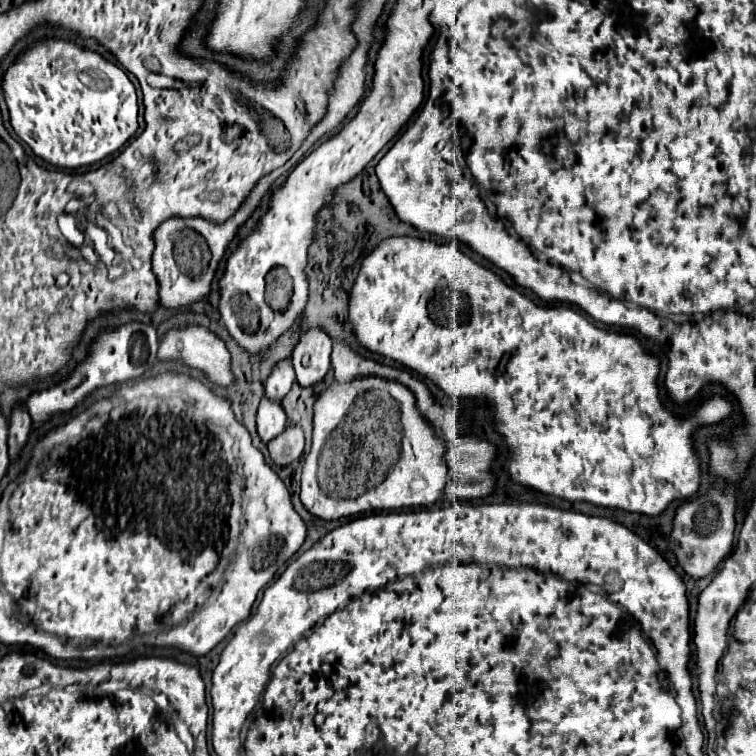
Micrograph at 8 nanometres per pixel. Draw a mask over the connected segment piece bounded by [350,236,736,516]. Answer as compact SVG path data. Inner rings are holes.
M410 236L382 240L374 248L374 252L364 258L360 274L358 274L354 288L350 292L350 322L358 334L358 342L364 348L378 352L386 358L392 358L392 360L416 370L418 374L434 380L442 390L446 390L450 394L452 400L460 400L460 398L488 400L494 410L496 430L504 436L504 440L512 452L510 460L506 464L510 478L518 484L524 484L528 488L534 488L544 494L558 496L558 498L564 498L570 502L576 502L576 500L592 502L596 506L622 508L628 512L642 512L648 516L660 514L672 500L690 498L698 490L700 458L692 450L690 434L698 426L720 424L724 419L733 419L736 414L735 404L730 398L709 396L700 401L692 416L688 416L688 418L672 416L662 406L662 400L658 396L658 384L656 384L658 358L646 354L634 336L600 330L594 324L590 324L582 314L574 312L568 306L536 306L522 292L510 288L498 274L476 264L472 258L468 258L456 246L450 246L450 244L436 244L430 240L418 240L418 238L410 238Z

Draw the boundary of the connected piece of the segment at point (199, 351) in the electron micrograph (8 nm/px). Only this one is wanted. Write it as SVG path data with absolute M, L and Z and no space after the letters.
M188 324L188 326L180 326L180 328L170 328L158 346L158 358L160 360L180 360L192 368L200 368L208 374L208 378L212 382L218 382L222 386L228 386L232 382L232 374L230 374L230 354L224 346L224 342L220 340L220 336L216 336L214 332L210 332L206 326L200 324Z

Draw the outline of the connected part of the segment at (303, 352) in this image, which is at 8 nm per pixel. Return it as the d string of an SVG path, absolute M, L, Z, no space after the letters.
M308 328L300 332L298 344L292 352L296 380L300 386L312 386L324 378L330 368L332 340L322 328Z

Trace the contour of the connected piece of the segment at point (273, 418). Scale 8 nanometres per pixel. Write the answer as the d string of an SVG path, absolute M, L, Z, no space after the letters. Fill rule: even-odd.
M266 396L260 400L256 424L258 424L258 434L264 442L270 442L272 438L276 438L284 430L286 420L288 418L286 418L286 412L284 412L280 402L268 400Z

